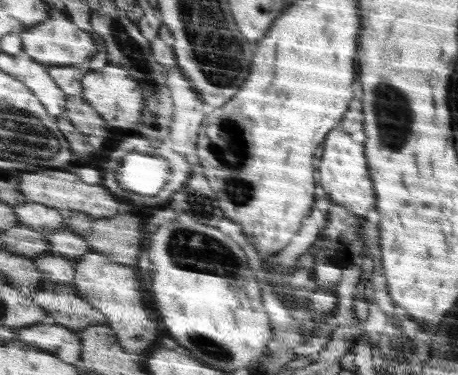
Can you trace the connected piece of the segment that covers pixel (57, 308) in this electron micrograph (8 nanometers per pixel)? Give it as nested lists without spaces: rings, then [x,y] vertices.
[[[40,290],[33,295],[33,299],[43,305],[49,315],[55,317],[55,322],[71,329],[82,331],[90,326],[107,325],[109,322],[109,317],[102,310],[77,294]]]

